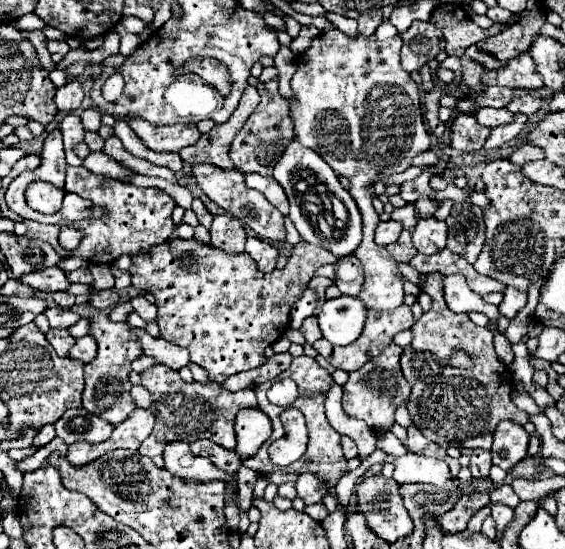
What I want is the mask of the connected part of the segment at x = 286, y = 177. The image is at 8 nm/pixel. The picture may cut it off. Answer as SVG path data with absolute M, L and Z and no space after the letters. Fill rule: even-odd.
M295 139L285 149L285 153L279 159L279 163L275 165L273 177L279 181L279 185L287 193L289 219L293 221L295 229L301 233L303 241L313 243L313 245L321 245L321 247L329 249L333 255L337 255L337 257L351 255L357 249L357 245L361 243L361 229L363 229L361 213L359 213L353 197L349 195L349 191L345 187L341 187L335 171L313 149L303 147ZM333 197L337 197L343 203L343 207L347 211L347 219L345 221L337 219L333 215Z

